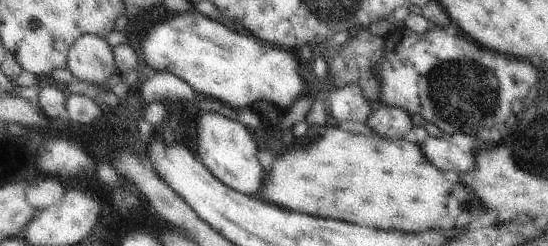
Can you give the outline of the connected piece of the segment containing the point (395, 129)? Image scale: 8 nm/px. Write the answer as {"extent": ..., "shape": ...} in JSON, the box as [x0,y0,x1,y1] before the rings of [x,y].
{"extent":[366,106,414,138],"shape":[[[387,106],[374,110],[366,124],[383,138],[403,138],[414,126],[412,115],[401,107]]]}

